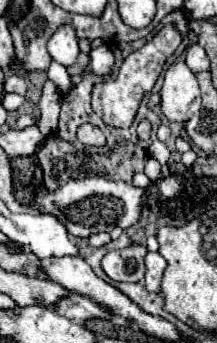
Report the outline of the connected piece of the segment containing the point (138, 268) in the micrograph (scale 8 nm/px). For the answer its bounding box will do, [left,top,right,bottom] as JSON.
[101,244,147,282]

